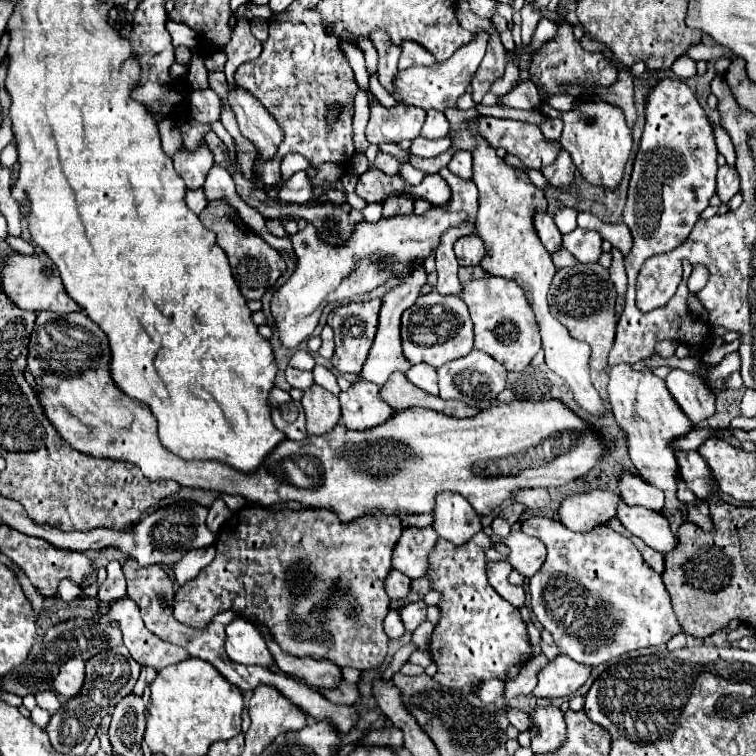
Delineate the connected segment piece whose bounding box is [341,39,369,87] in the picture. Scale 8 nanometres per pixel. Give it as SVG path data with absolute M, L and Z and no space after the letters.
M341 39L341 51L349 59L349 65L355 71L355 79L357 79L359 87L367 87L369 85L369 73L367 73L363 51L357 45L353 45L353 43L345 41L345 39Z

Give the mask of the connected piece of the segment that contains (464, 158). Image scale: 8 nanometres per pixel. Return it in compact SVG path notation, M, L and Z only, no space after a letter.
M457 151L447 167L463 179L471 179L471 151Z

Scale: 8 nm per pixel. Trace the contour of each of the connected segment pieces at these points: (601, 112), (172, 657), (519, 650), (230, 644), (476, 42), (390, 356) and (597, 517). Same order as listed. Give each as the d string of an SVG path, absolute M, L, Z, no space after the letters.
M589 99L581 101L577 109L561 113L547 105L541 105L543 113L549 117L561 117L565 127L559 137L559 145L569 151L573 157L575 167L579 173L593 185L603 185L609 189L615 189L621 183L625 163L631 153L631 129L625 123L623 109L617 105L611 105L603 99Z
M129 597L115 601L103 615L103 621L119 623L125 647L139 665L155 667L155 671L161 671L163 667L175 665L187 657L187 651L183 647L165 643L157 639L157 635L151 635L141 619L141 613L137 611L137 605Z
M479 531L469 543L453 545L437 539L429 553L429 579L433 591L441 593L441 619L433 629L431 657L437 663L435 679L449 689L475 691L475 685L485 679L505 679L509 665L521 665L529 653L529 637L519 609L507 603L487 583L485 545L493 541Z
M239 615L227 625L225 651L231 661L241 665L269 667L273 663L273 657L265 645L263 635L255 629L251 621Z
M477 31L473 35L473 41L467 43L465 47L457 49L453 57L449 57L443 63L435 63L431 67L409 67L407 71L399 71L397 79L393 81L393 97L399 103L407 105L417 105L423 107L425 111L429 109L439 109L443 111L445 107L455 107L455 101L465 93L467 85L471 83L473 73L477 71L487 47L487 33Z
M415 263L409 271L407 277L399 279L399 285L393 287L389 293L385 293L383 297L383 305L381 305L381 313L379 313L379 327L377 327L377 335L375 335L375 343L369 351L369 357L365 361L365 367L361 371L363 379L383 387L385 379L389 379L389 375L393 371L407 371L411 367L411 363L405 359L403 349L401 349L401 337L399 337L399 327L401 327L401 315L405 309L409 309L411 305L415 305L415 301L421 295L421 287L427 283L427 273L425 267L421 263Z
M585 489L561 501L559 521L571 531L591 531L595 525L603 525L615 517L619 501L617 491Z

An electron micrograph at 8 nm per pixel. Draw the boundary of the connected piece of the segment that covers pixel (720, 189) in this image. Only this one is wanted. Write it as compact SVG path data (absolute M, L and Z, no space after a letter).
M723 165L717 173L717 195L723 203L727 203L735 193L739 193L739 173L735 167Z

